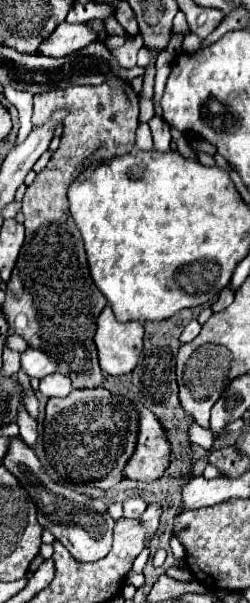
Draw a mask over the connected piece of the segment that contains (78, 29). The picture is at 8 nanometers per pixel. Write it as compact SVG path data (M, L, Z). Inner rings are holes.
M63 22L61 26L57 26L57 30L39 46L39 52L43 56L53 56L53 58L61 58L61 56L69 56L81 48L85 48L87 44L91 44L93 40L97 40L97 34L87 26L87 24L67 24Z

